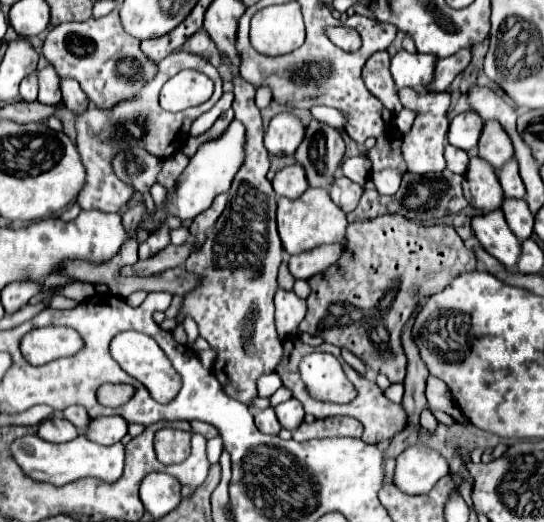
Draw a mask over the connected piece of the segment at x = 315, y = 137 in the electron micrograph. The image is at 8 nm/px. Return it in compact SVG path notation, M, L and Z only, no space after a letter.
M313 119L307 125L305 139L295 151L295 159L299 165L303 165L309 187L329 189L331 181L335 181L343 153L345 153L345 143L339 131Z

